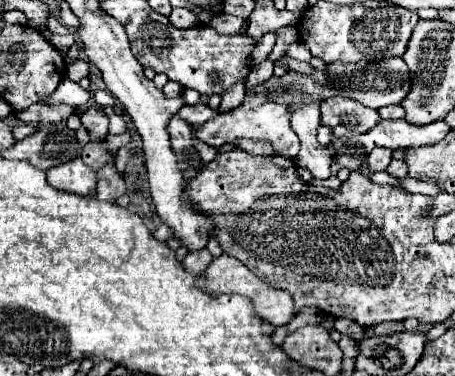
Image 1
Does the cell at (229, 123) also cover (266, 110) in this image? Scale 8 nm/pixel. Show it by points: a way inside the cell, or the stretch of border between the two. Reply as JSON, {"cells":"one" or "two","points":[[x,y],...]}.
{"cells":"one","points":[[247,124]]}

